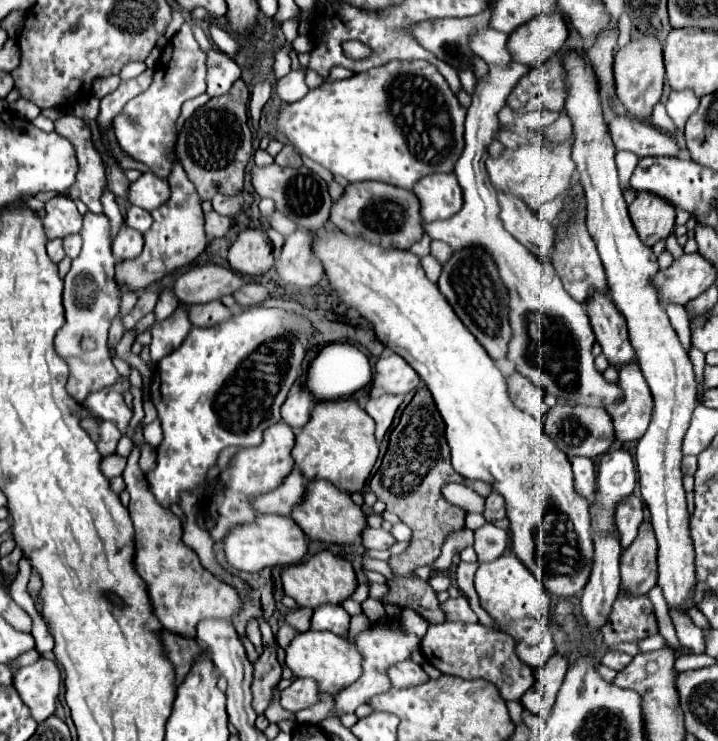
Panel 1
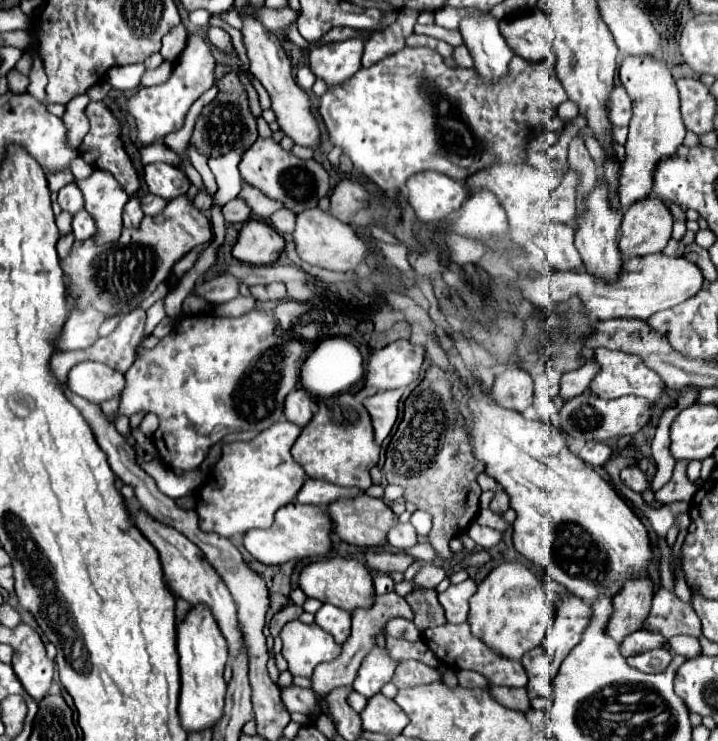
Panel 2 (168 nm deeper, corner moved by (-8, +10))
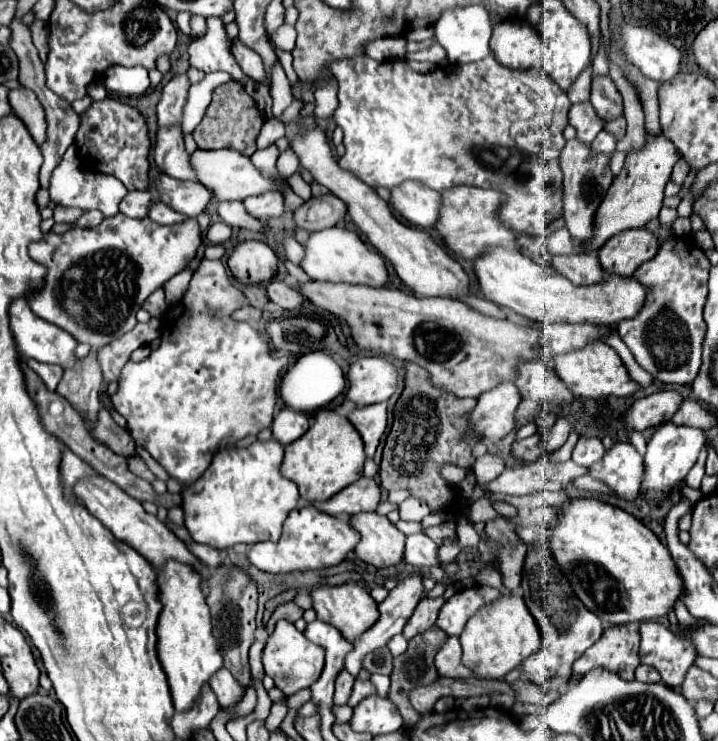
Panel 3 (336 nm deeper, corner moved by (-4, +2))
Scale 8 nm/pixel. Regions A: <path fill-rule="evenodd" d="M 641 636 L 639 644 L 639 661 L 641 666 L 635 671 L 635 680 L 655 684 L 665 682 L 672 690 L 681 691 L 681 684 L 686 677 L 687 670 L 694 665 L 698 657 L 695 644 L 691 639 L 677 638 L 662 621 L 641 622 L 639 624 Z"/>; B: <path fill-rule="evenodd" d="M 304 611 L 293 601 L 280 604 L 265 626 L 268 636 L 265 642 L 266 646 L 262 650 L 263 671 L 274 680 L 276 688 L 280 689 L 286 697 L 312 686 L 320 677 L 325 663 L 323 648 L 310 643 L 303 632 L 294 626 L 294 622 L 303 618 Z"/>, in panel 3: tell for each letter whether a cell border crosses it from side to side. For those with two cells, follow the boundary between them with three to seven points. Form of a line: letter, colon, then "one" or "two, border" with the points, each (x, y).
A: two, border (641, 664), (646, 663), (650, 665), (659, 674), (661, 680)
B: two, border (293, 623), (282, 618), (278, 619), (268, 634)

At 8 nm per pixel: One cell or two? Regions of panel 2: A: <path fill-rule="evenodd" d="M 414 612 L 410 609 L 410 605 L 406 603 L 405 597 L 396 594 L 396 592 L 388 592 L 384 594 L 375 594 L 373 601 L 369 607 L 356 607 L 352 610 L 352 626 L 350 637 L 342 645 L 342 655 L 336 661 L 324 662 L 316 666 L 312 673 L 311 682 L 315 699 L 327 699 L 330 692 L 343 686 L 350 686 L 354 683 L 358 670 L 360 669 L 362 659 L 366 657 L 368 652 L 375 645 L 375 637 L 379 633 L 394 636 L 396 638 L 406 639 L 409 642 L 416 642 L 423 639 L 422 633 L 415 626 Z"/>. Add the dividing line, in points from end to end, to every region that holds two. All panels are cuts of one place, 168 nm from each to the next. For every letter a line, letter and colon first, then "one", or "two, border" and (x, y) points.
A: two, border (412, 621), (406, 617), (392, 617), (385, 624), (384, 631)

